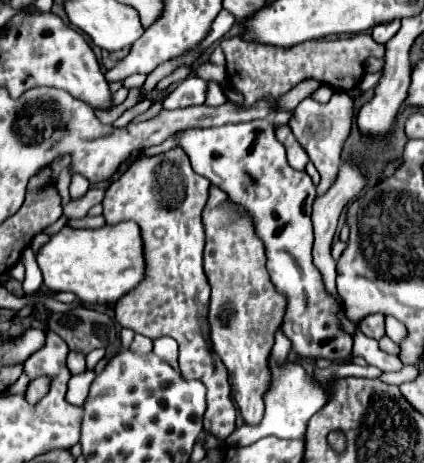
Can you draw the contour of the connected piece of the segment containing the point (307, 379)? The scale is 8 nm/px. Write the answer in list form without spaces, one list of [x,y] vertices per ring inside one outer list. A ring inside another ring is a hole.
[[[270,356],[270,388],[264,394],[264,404],[266,404],[266,412],[262,418],[262,424],[258,424],[258,428],[250,428],[244,424],[237,427],[235,431],[227,438],[226,444],[231,446],[248,446],[257,440],[266,436],[278,436],[278,438],[300,438],[306,432],[306,424],[308,420],[326,406],[326,402],[330,400],[330,392],[332,392],[332,384],[334,378],[330,380],[318,380],[314,374],[306,372],[298,362],[292,360],[284,360],[280,364],[274,362],[274,358]]]

